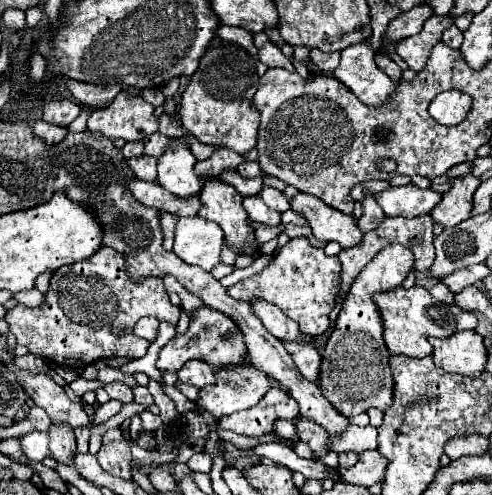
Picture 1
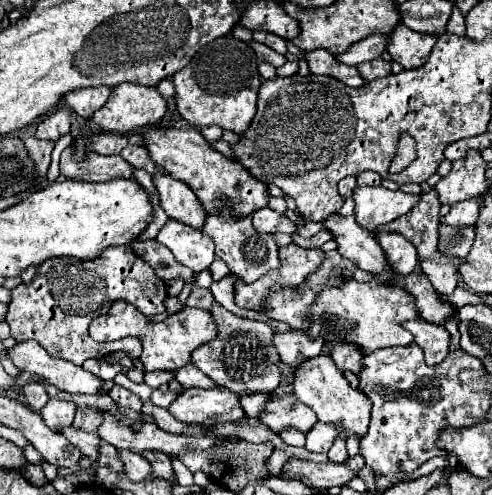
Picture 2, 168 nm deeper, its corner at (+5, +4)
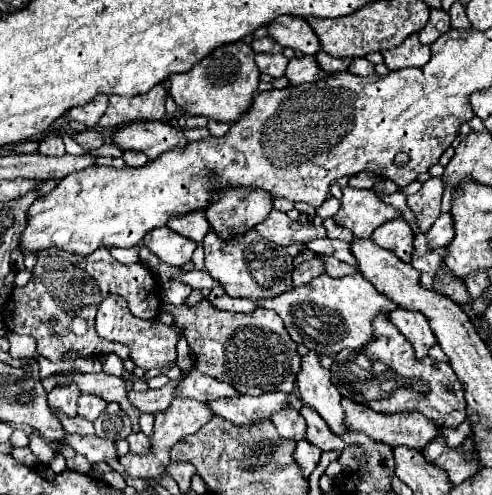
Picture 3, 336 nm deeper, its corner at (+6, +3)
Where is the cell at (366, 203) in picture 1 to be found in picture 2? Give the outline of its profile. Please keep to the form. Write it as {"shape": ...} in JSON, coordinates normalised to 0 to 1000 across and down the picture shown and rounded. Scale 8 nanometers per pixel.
{"shape":[[[738,347],[726,356],[726,372],[734,372],[734,376],[770,376],[774,364],[778,360],[766,347]]]}

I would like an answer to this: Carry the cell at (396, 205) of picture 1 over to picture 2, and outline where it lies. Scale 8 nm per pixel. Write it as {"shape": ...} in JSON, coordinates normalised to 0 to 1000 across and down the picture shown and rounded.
{"shape":[[[730,376],[717,388],[722,404],[722,444],[742,465],[762,465],[774,453],[787,453],[848,412],[852,392],[827,392],[815,384],[787,384],[778,376]]]}

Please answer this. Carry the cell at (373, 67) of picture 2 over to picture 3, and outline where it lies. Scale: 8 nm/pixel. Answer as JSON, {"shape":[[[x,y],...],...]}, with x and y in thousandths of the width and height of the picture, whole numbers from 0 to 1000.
{"shape":[[[720,115],[711,135],[707,135],[707,143],[724,147],[724,152],[756,152],[760,147],[760,131],[740,115]]]}

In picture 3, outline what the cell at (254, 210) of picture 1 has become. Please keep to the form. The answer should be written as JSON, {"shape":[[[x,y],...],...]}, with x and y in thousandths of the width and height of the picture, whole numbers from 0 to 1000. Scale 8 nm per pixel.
{"shape":[[[553,422],[549,434],[520,455],[520,467],[541,479],[545,487],[585,499],[598,491],[626,491],[634,483],[646,479],[663,479],[663,459],[638,459],[634,451],[610,451],[610,446],[593,446],[581,430]]]}

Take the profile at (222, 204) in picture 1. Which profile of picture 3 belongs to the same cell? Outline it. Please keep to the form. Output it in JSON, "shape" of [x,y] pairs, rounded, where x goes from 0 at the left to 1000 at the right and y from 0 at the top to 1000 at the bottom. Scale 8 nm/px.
{"shape":[[[516,463],[459,491],[451,491],[443,475],[427,467],[415,479],[415,507],[419,507],[415,547],[427,552],[427,560],[443,568],[447,580],[467,600],[524,608],[561,600],[593,584],[593,547],[598,547],[593,515],[581,507],[581,499],[549,495],[549,487],[537,487],[537,479],[528,479],[528,471],[520,471]]]}

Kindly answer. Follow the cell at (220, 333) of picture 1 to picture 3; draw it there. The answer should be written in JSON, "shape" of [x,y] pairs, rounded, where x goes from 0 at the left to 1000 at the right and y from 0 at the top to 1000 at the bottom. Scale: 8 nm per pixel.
{"shape":[[[224,596],[220,604],[207,608],[207,616],[199,620],[199,636],[195,636],[195,669],[203,681],[220,685],[220,689],[236,689],[248,693],[264,705],[264,725],[293,745],[325,745],[337,733],[358,725],[358,689],[370,677],[370,665],[362,657],[333,657],[325,644],[280,644],[264,632],[256,608],[244,596]]]}

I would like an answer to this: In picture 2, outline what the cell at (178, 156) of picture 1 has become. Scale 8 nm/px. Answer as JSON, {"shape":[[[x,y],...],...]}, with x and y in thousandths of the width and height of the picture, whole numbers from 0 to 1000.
{"shape":[[[319,343],[311,352],[311,372],[327,396],[327,420],[339,428],[343,440],[376,448],[392,461],[413,457],[421,428],[376,368],[348,360],[331,343]]]}

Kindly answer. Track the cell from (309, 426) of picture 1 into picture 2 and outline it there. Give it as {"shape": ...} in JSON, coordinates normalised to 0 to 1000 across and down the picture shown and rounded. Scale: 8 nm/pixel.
{"shape":[[[579,796],[571,804],[551,804],[539,820],[539,832],[530,836],[530,857],[547,861],[555,873],[571,873],[583,865],[600,865],[608,873],[628,873],[636,857],[644,853],[644,840],[620,824],[620,816],[604,812],[591,796]]]}

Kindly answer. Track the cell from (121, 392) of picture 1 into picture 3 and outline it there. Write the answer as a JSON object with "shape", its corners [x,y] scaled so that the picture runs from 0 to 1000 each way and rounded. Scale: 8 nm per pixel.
{"shape":[[[370,749],[366,766],[350,766],[346,774],[337,774],[333,782],[325,786],[313,786],[313,790],[264,790],[260,806],[268,810],[268,818],[289,830],[289,834],[321,834],[321,830],[333,830],[341,826],[341,818],[350,818],[354,802],[358,802],[358,778],[382,758],[382,749]]]}

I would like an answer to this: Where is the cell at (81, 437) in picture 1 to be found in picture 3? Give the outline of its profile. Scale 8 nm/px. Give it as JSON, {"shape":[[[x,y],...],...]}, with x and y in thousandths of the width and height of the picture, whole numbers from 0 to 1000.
{"shape":[[[171,794],[159,810],[159,834],[167,842],[175,842],[179,851],[195,851],[195,842],[215,826],[215,810],[203,810],[203,802],[187,802],[179,794]]]}

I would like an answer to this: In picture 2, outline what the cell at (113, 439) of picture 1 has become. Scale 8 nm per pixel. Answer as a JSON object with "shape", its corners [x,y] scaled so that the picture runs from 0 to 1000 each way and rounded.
{"shape":[[[136,861],[136,865],[128,865],[124,873],[136,881],[136,889],[140,889],[148,901],[157,901],[173,921],[181,921],[189,933],[197,933],[205,889],[201,889],[201,881],[197,881],[193,873],[189,873],[189,877],[173,877],[173,873],[152,869],[148,861]]]}

